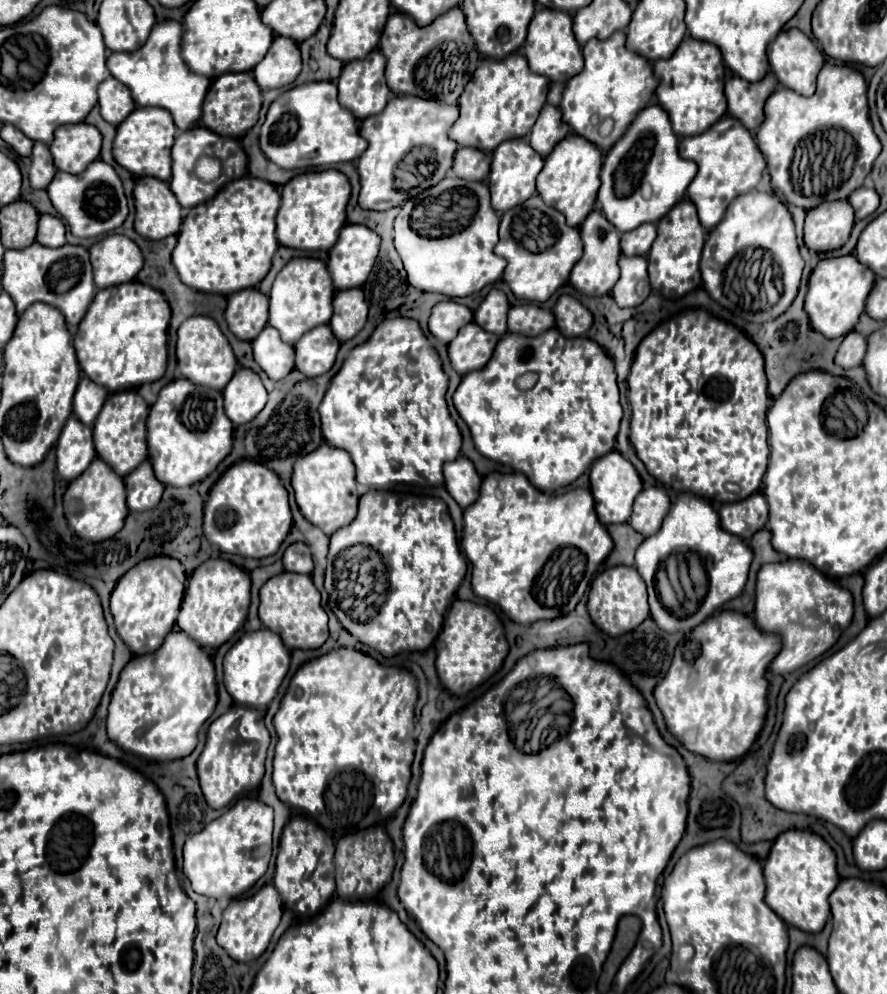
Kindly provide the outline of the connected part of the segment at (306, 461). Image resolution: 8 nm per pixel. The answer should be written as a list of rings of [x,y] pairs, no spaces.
[[[322,443],[316,451],[300,457],[292,473],[292,487],[296,503],[302,515],[326,535],[332,535],[336,529],[348,525],[356,517],[358,509],[358,491],[356,491],[356,473],[350,455],[344,449]]]

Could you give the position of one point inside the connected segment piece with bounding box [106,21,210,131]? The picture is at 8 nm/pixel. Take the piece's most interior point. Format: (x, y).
(155, 74)

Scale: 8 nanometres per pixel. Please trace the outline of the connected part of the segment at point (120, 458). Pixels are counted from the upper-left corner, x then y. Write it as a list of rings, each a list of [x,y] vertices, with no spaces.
[[[118,391],[112,393],[96,423],[94,423],[94,447],[100,459],[104,459],[120,477],[126,477],[128,471],[134,471],[146,457],[146,419],[148,419],[148,403],[138,395],[138,391]]]

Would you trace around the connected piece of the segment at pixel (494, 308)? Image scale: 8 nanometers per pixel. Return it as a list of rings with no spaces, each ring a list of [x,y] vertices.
[[[492,289],[480,307],[474,313],[474,321],[494,335],[504,335],[506,329],[506,313],[508,313],[508,299],[500,289]]]

